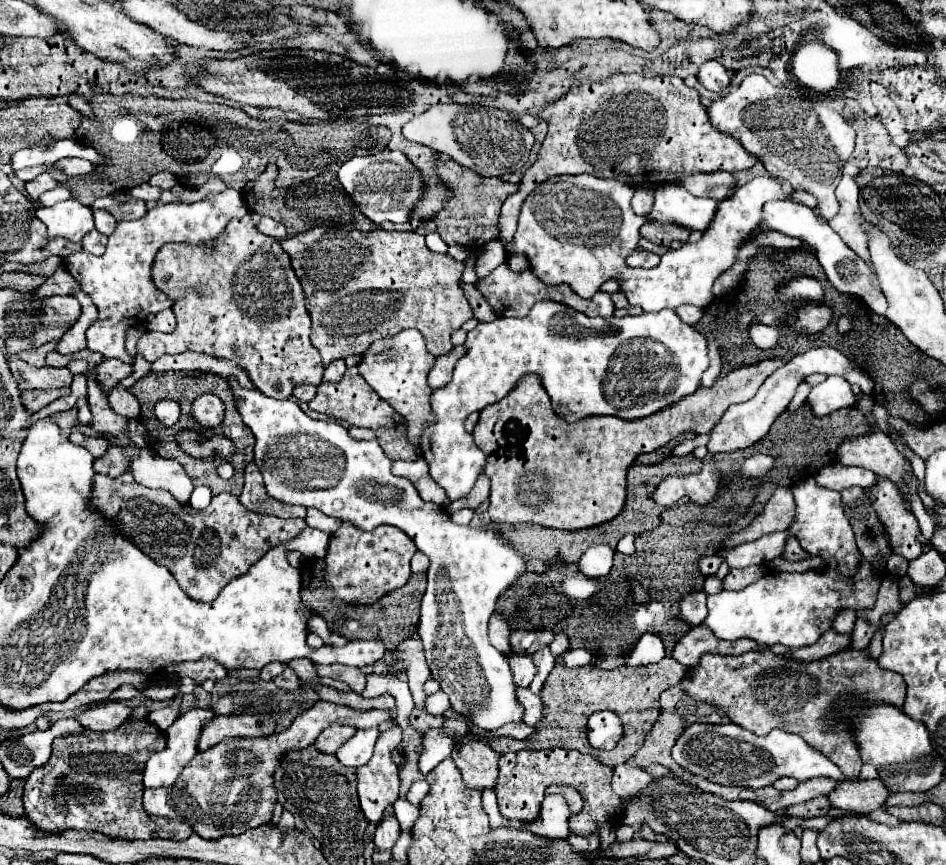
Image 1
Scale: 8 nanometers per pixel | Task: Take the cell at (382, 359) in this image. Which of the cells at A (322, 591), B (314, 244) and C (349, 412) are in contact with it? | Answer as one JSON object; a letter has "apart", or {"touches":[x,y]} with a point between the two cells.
{"A":"apart","B":{"touches":[401,331]},"C":{"touches":[389,404]}}

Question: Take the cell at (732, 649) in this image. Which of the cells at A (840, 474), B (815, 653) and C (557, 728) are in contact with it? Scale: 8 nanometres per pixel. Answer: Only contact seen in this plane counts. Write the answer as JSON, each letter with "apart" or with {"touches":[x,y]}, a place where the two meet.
{"A":{"touches":[730,640]},"B":"apart","C":{"touches":[678,661]}}

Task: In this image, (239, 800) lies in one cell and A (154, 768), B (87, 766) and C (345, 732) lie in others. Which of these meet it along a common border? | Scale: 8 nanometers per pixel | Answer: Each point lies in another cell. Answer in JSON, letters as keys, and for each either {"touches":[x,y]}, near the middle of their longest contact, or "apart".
{"A":{"touches":[178,774]},"B":{"touches":[164,816]},"C":{"touches":[331,725]}}

